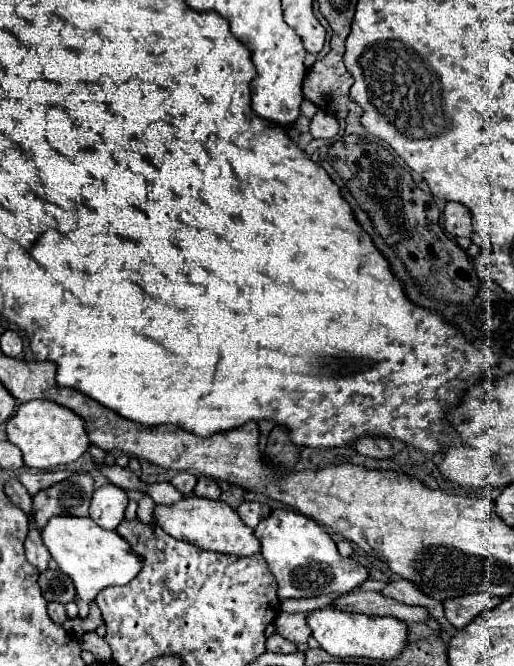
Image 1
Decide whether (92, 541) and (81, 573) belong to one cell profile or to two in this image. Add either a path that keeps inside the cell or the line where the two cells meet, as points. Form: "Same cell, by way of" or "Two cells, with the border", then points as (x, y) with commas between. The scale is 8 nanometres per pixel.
Same cell, by way of (89, 557)

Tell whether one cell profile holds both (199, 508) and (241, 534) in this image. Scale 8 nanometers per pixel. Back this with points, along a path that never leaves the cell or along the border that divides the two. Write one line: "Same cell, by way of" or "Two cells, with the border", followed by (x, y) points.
Same cell, by way of (202, 523), (230, 530)

